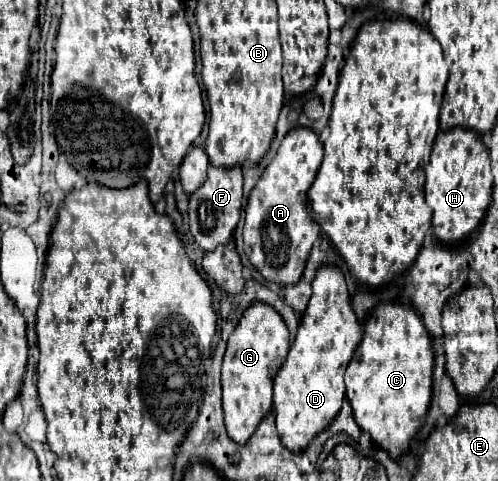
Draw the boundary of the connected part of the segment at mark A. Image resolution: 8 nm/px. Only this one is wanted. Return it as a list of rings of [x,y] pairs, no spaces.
[[[296,127],[284,137],[276,157],[250,193],[244,217],[244,251],[266,281],[296,285],[302,277],[310,249],[320,235],[320,227],[308,215],[306,191],[320,169],[322,157],[324,147],[318,135],[314,135],[314,131],[302,131],[302,127]]]

